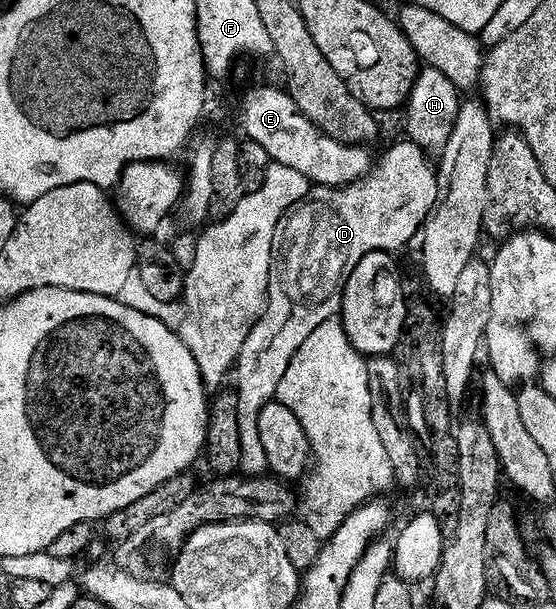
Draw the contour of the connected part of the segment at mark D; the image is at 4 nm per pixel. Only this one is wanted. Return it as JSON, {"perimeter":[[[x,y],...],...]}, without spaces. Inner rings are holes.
{"perimeter":[[[402,139],[393,145],[382,157],[375,172],[355,185],[343,189],[310,188],[309,193],[297,205],[292,205],[283,215],[275,231],[271,251],[271,279],[269,280],[269,302],[265,313],[255,323],[247,343],[243,343],[241,354],[235,366],[235,392],[239,399],[239,440],[243,446],[240,472],[248,477],[263,477],[269,473],[267,450],[263,448],[263,438],[259,436],[259,419],[263,407],[277,400],[279,383],[287,375],[287,367],[295,359],[299,347],[311,339],[315,327],[334,320],[340,314],[347,279],[351,271],[359,267],[359,262],[372,253],[396,254],[397,249],[409,245],[413,236],[422,232],[423,226],[433,213],[437,200],[441,198],[439,169],[426,153],[413,141]]]}

